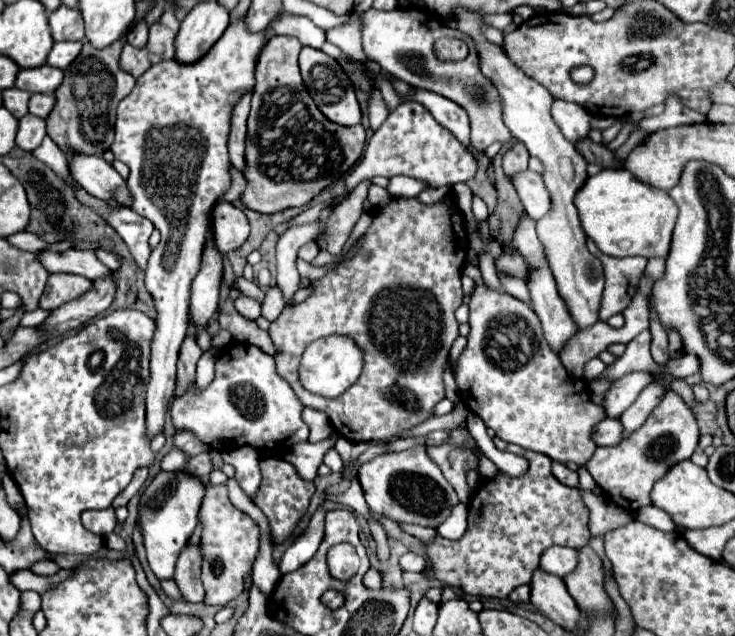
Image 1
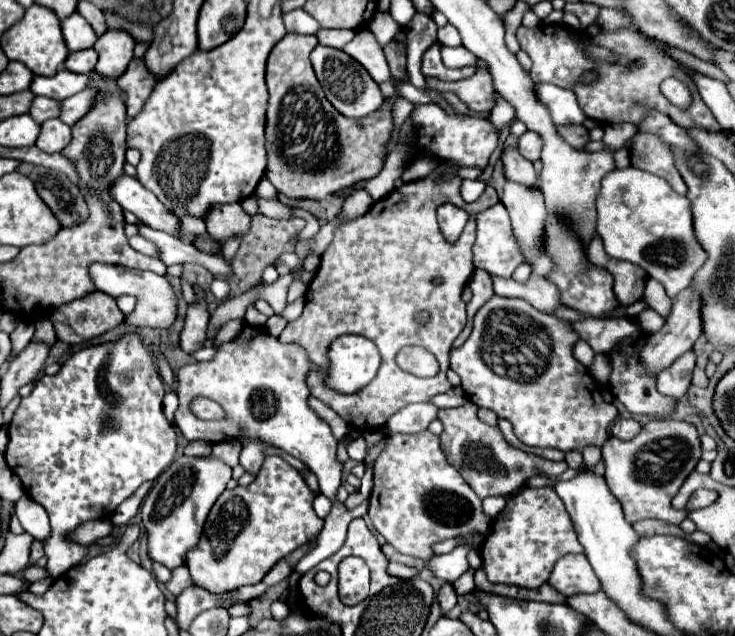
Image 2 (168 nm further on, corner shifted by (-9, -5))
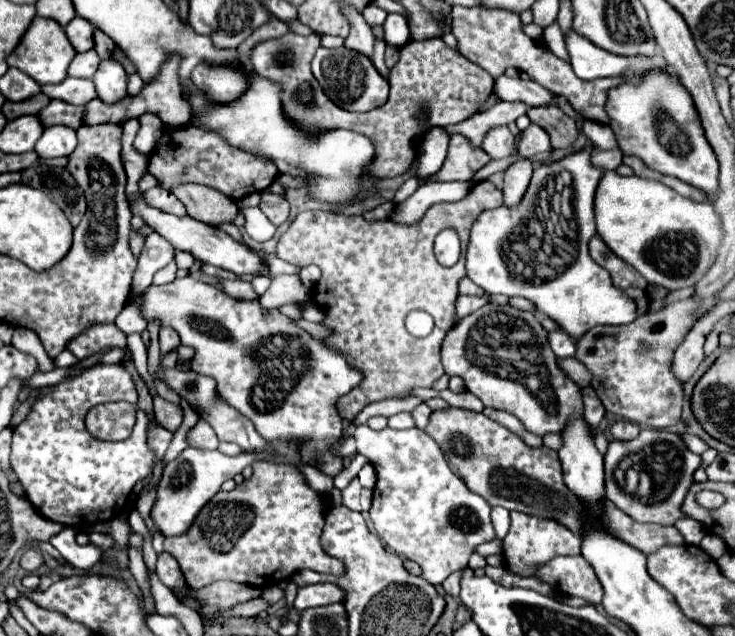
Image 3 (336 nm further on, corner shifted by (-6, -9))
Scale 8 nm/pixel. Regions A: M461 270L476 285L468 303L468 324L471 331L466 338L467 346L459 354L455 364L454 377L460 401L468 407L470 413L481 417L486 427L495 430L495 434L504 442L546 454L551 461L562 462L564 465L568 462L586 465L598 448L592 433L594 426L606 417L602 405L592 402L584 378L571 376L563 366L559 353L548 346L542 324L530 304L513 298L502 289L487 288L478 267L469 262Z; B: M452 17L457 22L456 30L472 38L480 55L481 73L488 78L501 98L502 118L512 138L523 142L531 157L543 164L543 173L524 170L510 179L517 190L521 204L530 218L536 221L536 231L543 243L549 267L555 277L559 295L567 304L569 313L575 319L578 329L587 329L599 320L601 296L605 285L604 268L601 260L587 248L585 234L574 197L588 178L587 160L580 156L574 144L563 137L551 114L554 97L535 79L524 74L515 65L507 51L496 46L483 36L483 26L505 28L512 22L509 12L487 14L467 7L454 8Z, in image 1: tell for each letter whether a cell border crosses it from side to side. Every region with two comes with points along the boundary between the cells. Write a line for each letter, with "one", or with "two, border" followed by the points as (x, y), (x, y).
A: one
B: two, border (541, 174), (542, 184), (550, 197), (550, 207), (536, 221)

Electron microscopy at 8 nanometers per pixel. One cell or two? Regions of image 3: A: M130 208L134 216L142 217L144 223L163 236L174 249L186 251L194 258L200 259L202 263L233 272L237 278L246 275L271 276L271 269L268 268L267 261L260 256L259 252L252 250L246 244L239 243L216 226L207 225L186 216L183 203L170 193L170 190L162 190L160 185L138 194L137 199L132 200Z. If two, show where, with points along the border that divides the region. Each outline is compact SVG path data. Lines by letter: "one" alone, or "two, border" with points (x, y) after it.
A: two, border (142, 194), (142, 198), (152, 206), (185, 216)

